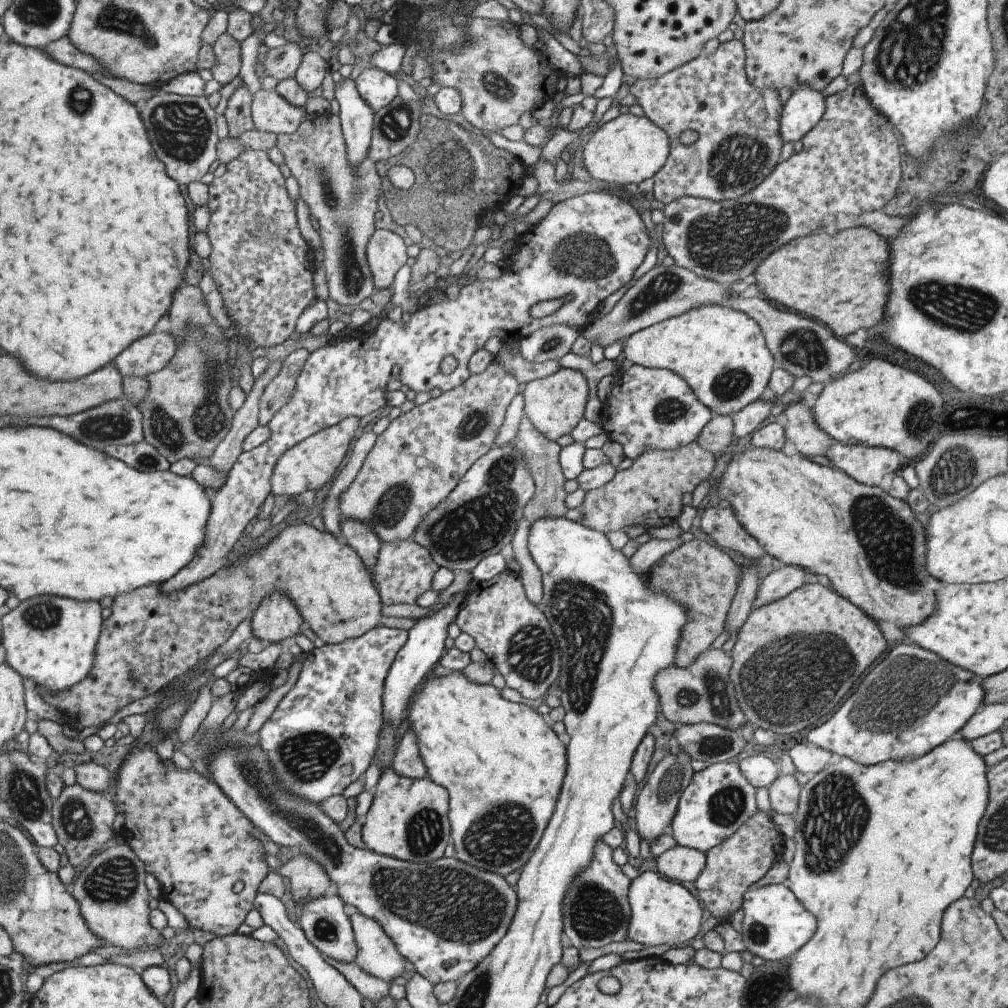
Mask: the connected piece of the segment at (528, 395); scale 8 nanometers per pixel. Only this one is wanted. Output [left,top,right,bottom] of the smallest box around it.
[522,368,587,441]

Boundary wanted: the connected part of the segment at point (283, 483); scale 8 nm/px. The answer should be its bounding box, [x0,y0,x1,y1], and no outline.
[270,417,357,496]

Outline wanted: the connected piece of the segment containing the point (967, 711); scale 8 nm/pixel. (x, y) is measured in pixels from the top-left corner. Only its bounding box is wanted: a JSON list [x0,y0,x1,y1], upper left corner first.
[807,642,983,765]

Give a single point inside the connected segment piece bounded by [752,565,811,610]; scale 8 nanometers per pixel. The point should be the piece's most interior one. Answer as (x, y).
(775, 585)

